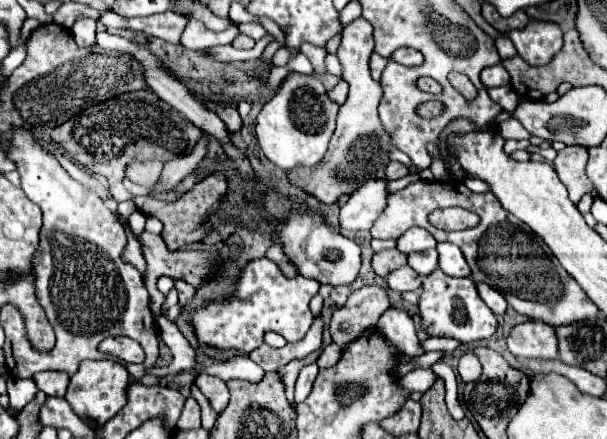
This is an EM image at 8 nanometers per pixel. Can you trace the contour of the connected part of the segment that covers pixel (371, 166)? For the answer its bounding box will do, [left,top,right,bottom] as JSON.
[288,18,394,204]

